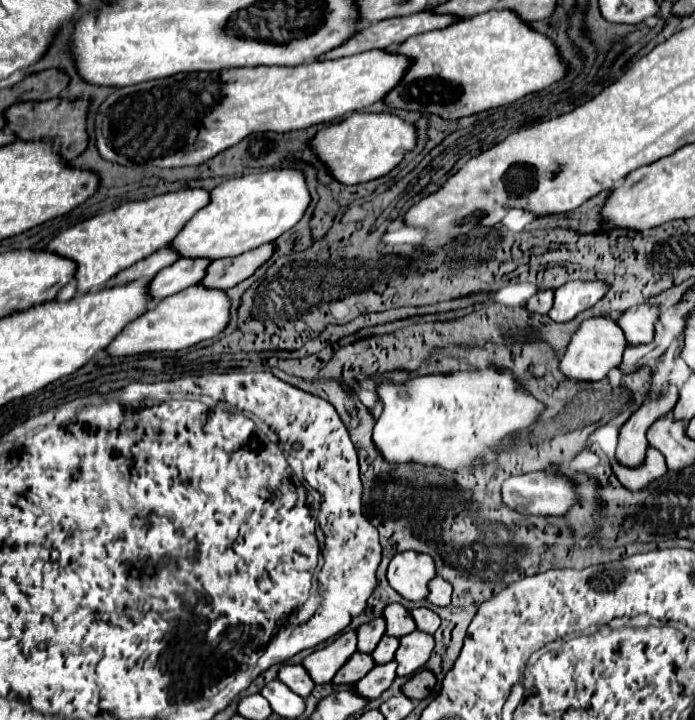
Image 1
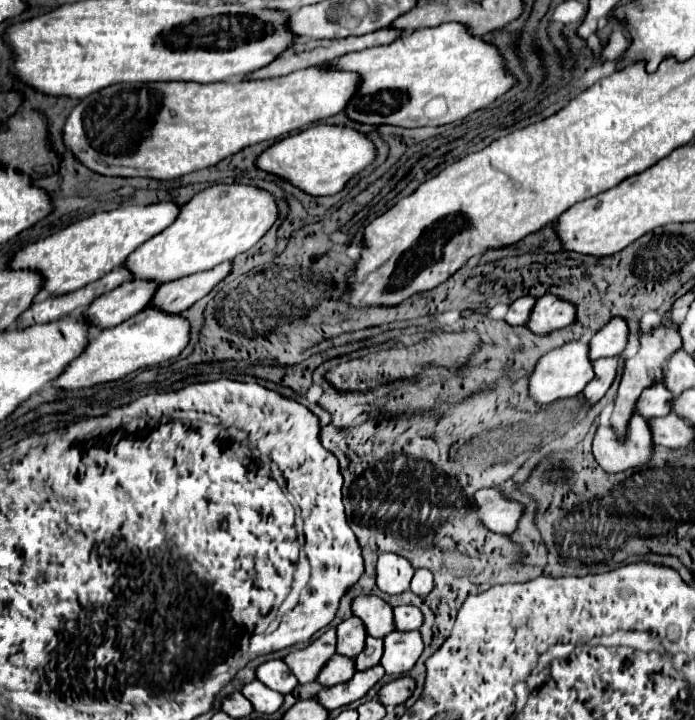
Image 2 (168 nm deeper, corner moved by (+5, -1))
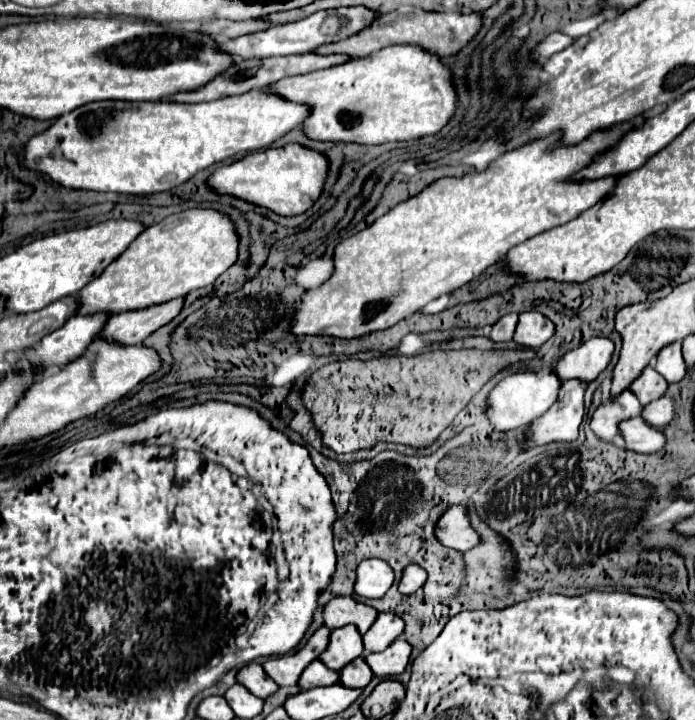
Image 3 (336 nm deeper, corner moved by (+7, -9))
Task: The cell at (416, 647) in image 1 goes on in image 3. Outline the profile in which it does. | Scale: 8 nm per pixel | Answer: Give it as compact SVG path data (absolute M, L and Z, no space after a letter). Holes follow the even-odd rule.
M396 639L386 651L366 655L366 663L372 667L374 675L386 679L406 671L412 655L412 645L406 639Z

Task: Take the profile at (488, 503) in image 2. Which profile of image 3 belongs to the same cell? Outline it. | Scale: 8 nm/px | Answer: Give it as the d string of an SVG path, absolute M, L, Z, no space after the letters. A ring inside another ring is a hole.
M452 505L444 513L444 517L440 519L440 525L436 527L436 537L446 547L452 547L458 551L468 551L468 549L480 545L480 541L482 541L478 531L470 525L466 505Z

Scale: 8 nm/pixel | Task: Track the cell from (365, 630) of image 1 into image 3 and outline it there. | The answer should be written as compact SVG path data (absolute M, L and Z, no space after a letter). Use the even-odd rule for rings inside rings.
M344 625L338 629L332 629L330 635L330 645L328 649L320 655L324 665L334 671L342 671L344 665L354 661L364 653L364 643L362 635L354 625Z

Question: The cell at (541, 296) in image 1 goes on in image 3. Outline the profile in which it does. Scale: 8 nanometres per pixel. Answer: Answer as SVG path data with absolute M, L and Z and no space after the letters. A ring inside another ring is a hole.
M508 313L508 315L500 317L492 327L490 339L494 339L494 341L510 341L514 337L516 325L518 325L518 313Z

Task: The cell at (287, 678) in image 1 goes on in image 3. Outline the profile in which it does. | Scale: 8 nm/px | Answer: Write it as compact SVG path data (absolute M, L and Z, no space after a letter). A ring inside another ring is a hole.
M248 663L244 665L238 675L236 675L238 683L244 685L250 693L276 693L280 687L276 685L276 681L272 681L266 671L262 669L262 665L258 663Z

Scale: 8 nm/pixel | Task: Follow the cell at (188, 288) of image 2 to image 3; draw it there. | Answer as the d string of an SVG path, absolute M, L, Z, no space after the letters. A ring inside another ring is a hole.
M176 297L172 301L152 305L146 309L124 311L108 319L108 325L102 337L114 337L120 343L142 343L156 329L170 323L184 307L184 297Z

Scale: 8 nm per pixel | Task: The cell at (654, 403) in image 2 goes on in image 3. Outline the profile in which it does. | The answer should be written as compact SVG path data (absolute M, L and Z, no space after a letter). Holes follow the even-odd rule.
M652 365L630 385L630 391L638 397L638 401L642 403L642 407L646 407L648 403L660 399L668 389L668 383L664 381L664 377L660 377Z

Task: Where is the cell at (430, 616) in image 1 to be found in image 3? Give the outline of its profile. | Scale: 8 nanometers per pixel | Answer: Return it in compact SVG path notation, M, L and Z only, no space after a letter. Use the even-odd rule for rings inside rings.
M380 613L376 625L364 635L364 655L386 649L392 641L404 635L404 621L394 613Z

